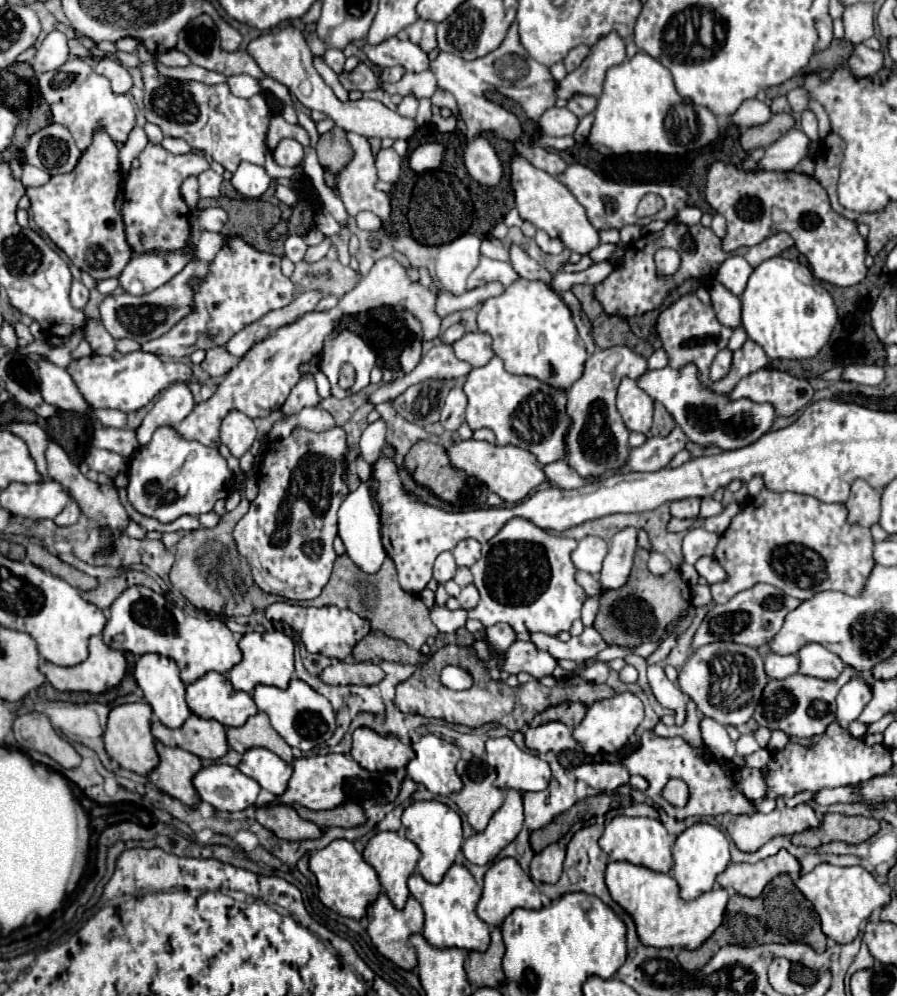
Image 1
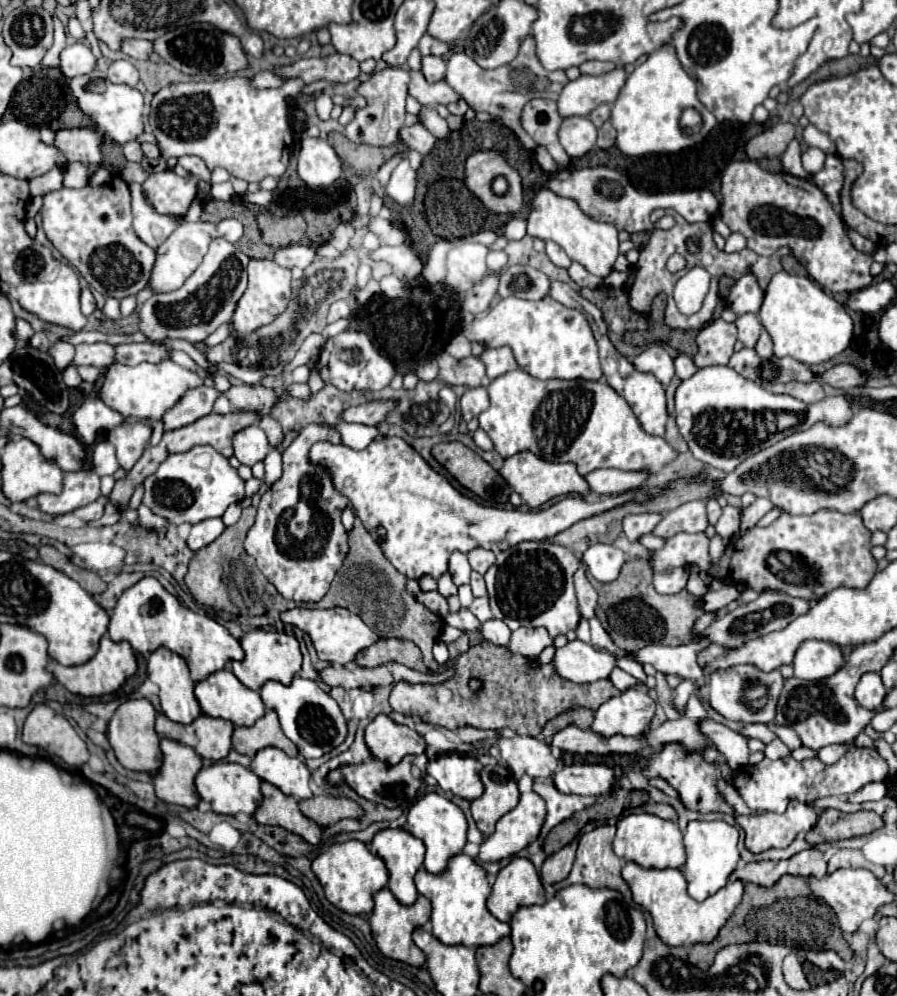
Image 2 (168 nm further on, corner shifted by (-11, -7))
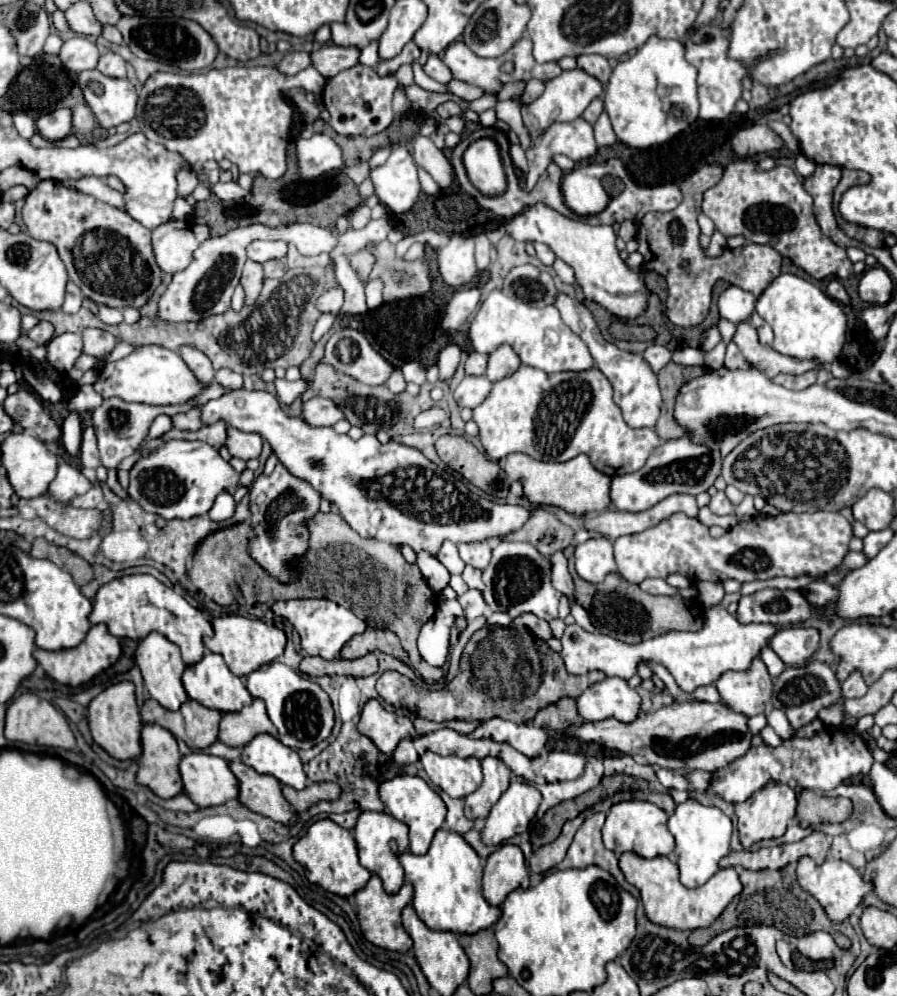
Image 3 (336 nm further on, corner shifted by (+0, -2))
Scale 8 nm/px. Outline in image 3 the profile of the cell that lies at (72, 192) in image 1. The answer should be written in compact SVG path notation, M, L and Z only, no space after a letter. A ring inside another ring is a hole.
M41 181L25 199L23 205L23 221L27 231L37 241L47 241L57 247L61 261L67 267L69 279L95 303L103 303L109 307L141 307L153 295L157 285L161 283L161 269L155 265L153 251L151 251L151 231L139 225L131 215L125 211L111 207L91 195L83 195L63 187L57 181Z

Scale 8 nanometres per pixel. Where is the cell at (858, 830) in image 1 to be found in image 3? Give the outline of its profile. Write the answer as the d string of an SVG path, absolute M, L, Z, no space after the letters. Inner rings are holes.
M801 791L797 805L797 821L801 827L821 823L843 823L853 815L853 803L843 797L823 797L815 791Z

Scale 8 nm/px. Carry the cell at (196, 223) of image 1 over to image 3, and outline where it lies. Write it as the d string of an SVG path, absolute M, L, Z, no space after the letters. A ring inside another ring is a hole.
M167 221L153 231L153 253L159 269L167 275L175 275L193 261L193 251L211 237L211 229L205 223L193 221Z

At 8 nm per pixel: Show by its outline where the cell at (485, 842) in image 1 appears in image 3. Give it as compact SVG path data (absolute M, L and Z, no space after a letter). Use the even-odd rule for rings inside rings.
M513 781L485 819L485 827L481 831L483 843L499 847L513 835L525 833L539 809L539 803L541 793L533 785Z

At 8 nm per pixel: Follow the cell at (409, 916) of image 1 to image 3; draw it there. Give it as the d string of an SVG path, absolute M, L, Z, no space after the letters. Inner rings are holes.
M373 875L369 879L369 883L355 893L355 899L359 903L359 923L361 923L361 931L365 935L365 939L381 949L389 949L389 951L399 951L399 953L407 953L413 947L411 937L407 935L407 931L401 925L401 911L413 901L413 885L409 881L405 881L405 885L401 887L399 893L389 895L383 891L381 887L381 879L377 875Z

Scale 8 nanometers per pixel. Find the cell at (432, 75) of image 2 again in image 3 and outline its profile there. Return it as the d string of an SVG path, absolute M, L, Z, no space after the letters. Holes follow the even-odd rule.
M429 55L427 63L423 65L423 71L439 83L447 83L451 79L451 71L445 67L445 63L437 55Z

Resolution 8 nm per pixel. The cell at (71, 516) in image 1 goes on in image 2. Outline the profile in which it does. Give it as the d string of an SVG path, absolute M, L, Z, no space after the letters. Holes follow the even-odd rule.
M96 500L96 502L90 502L86 506L80 506L74 510L74 514L78 518L82 518L84 522L90 522L90 520L98 520L102 514L104 514L104 502Z

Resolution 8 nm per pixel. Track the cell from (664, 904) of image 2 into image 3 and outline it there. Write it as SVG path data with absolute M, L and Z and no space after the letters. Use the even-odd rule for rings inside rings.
M623 853L619 859L619 867L633 887L639 889L641 901L645 905L645 915L649 921L661 927L677 929L677 931L691 931L691 929L705 929L709 927L725 909L725 905L741 893L741 881L733 867L719 869L705 885L697 889L687 889L679 881L679 869L669 857L655 857L653 861L643 859L635 853Z

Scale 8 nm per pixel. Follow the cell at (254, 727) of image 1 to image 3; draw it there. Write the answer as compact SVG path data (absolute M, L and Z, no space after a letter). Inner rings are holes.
M255 699L239 713L225 713L219 725L219 741L229 747L243 747L259 733L277 737L277 729L271 723L261 699Z

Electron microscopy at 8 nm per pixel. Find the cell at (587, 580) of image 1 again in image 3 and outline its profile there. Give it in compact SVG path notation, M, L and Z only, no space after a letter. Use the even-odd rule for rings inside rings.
M561 551L553 553L551 555L551 563L553 563L553 569L551 569L551 581L553 581L553 587L557 591L561 591L571 605L575 605L575 585L573 585L573 577L567 569L567 559L563 557Z

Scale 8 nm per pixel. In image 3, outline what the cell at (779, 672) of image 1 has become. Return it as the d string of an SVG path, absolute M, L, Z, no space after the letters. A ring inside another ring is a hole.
M765 647L763 651L761 651L761 659L763 659L763 663L767 665L767 669L769 669L769 675L773 677L773 679L777 679L779 675L781 675L781 671L785 669L785 663L773 653L773 649L769 649L769 647Z

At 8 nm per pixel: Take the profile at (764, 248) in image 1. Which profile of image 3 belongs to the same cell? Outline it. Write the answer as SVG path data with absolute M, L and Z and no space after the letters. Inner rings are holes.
M703 165L689 179L679 183L683 187L683 201L677 209L667 213L647 213L639 221L637 243L639 253L643 255L643 269L655 271L667 281L667 301L665 317L677 327L695 327L699 325L711 305L711 289L715 281L725 279L731 285L737 285L755 297L759 297L765 287L781 273L781 255L771 245L745 243L737 249L725 249L719 257L709 257L699 245L699 225L697 215L701 207L701 187L713 187L721 179L723 169L719 165ZM701 189L701 191L699 191ZM699 191L699 193L697 193ZM689 261L689 269L681 269L681 263Z

